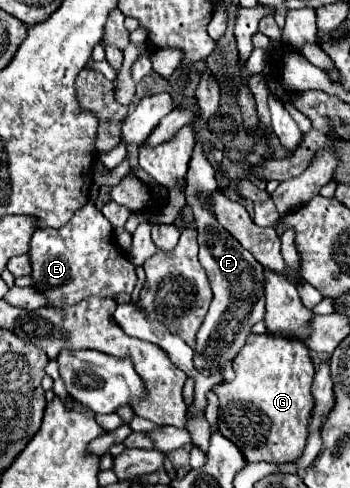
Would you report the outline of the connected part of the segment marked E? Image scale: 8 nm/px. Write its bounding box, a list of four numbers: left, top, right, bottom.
[29,202,137,310]

